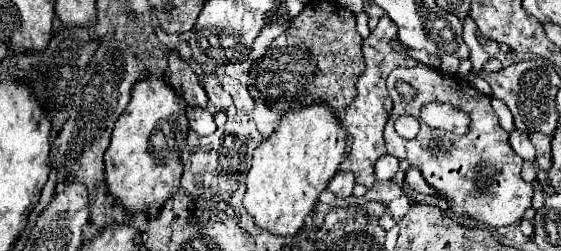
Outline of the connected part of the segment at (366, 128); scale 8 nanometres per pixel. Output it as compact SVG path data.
M383 16L379 20L377 28L361 44L361 52L363 52L367 68L365 68L363 76L357 80L357 96L353 98L349 108L345 108L345 116L341 118L341 126L347 130L347 134L351 138L351 150L349 150L349 156L345 158L345 162L341 164L341 170L351 170L355 174L355 182L365 184L367 188L371 188L375 184L373 168L375 168L375 162L385 154L383 126L393 108L393 100L389 96L385 80L387 80L389 72L397 66L413 68L419 64L417 60L405 58L405 50L401 50L401 52L393 50L393 46L391 46L393 40L395 40L395 24L393 24L393 20L389 20L389 16Z

